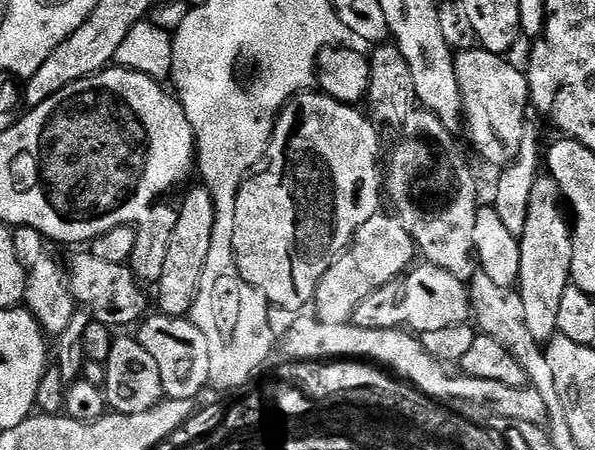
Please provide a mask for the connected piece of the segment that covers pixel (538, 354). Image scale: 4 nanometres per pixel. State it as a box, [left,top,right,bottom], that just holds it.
[468,272,552,387]

